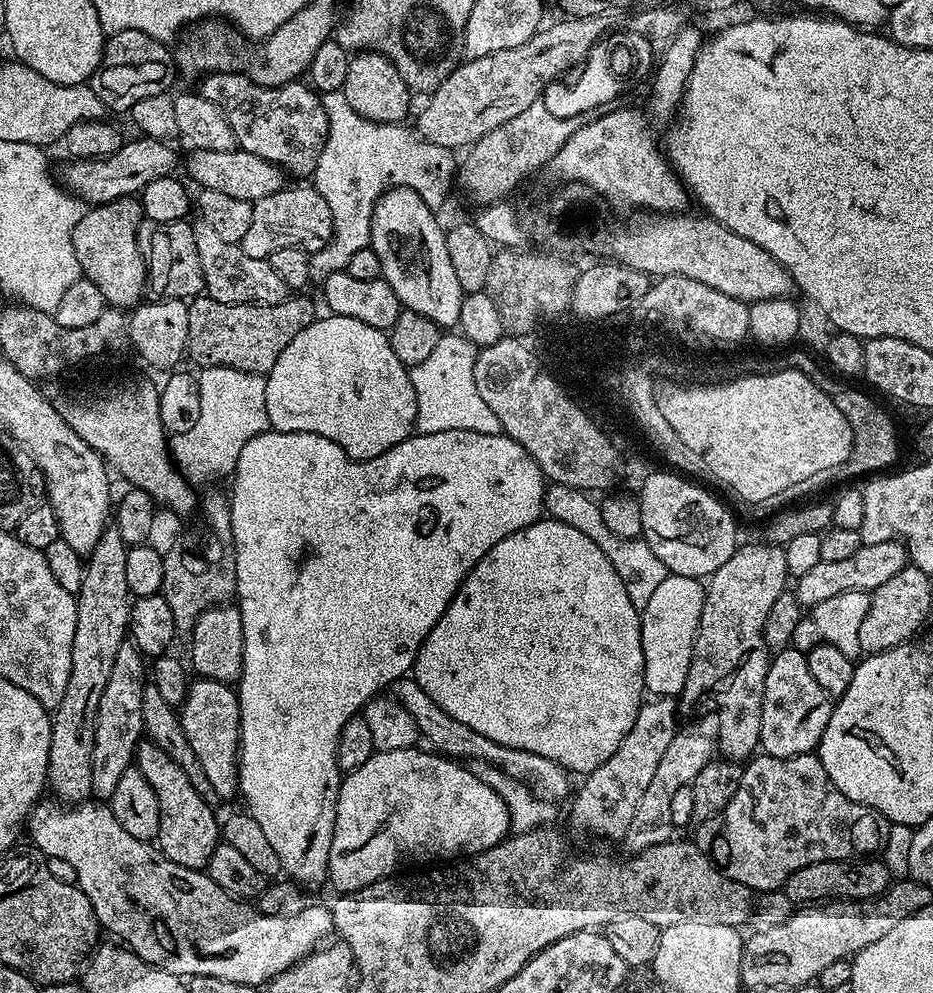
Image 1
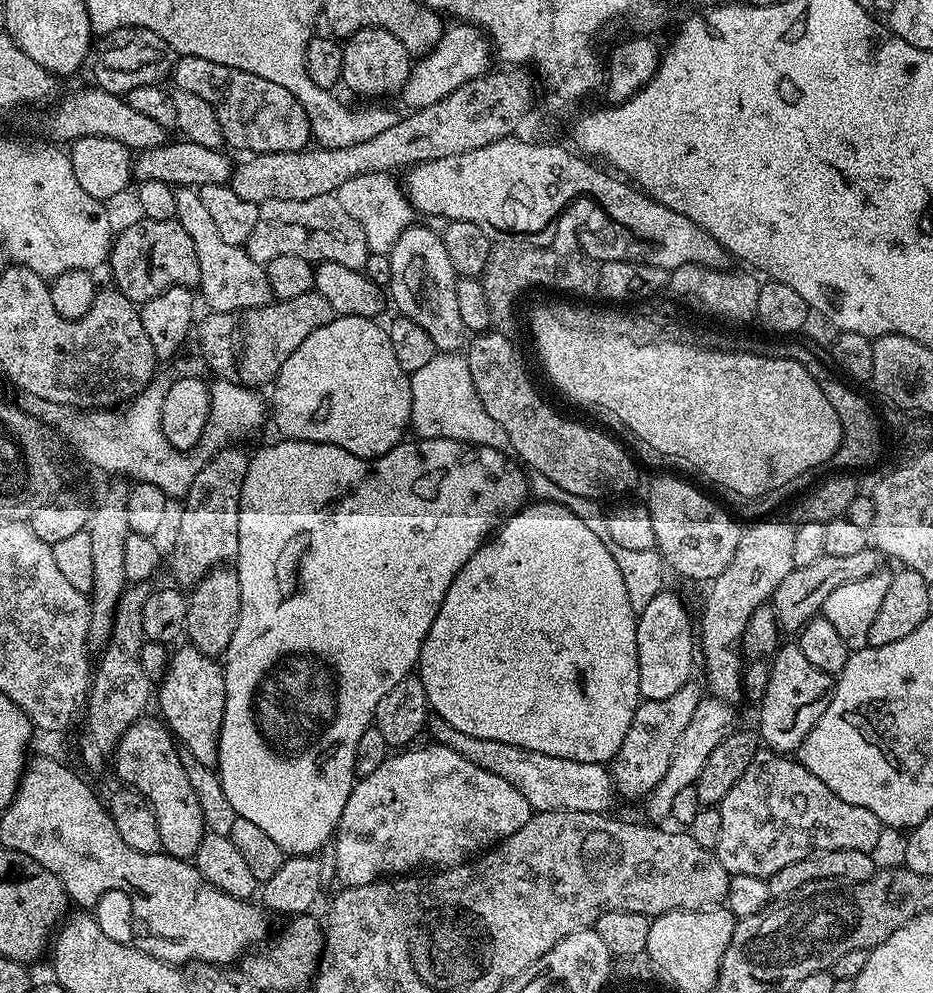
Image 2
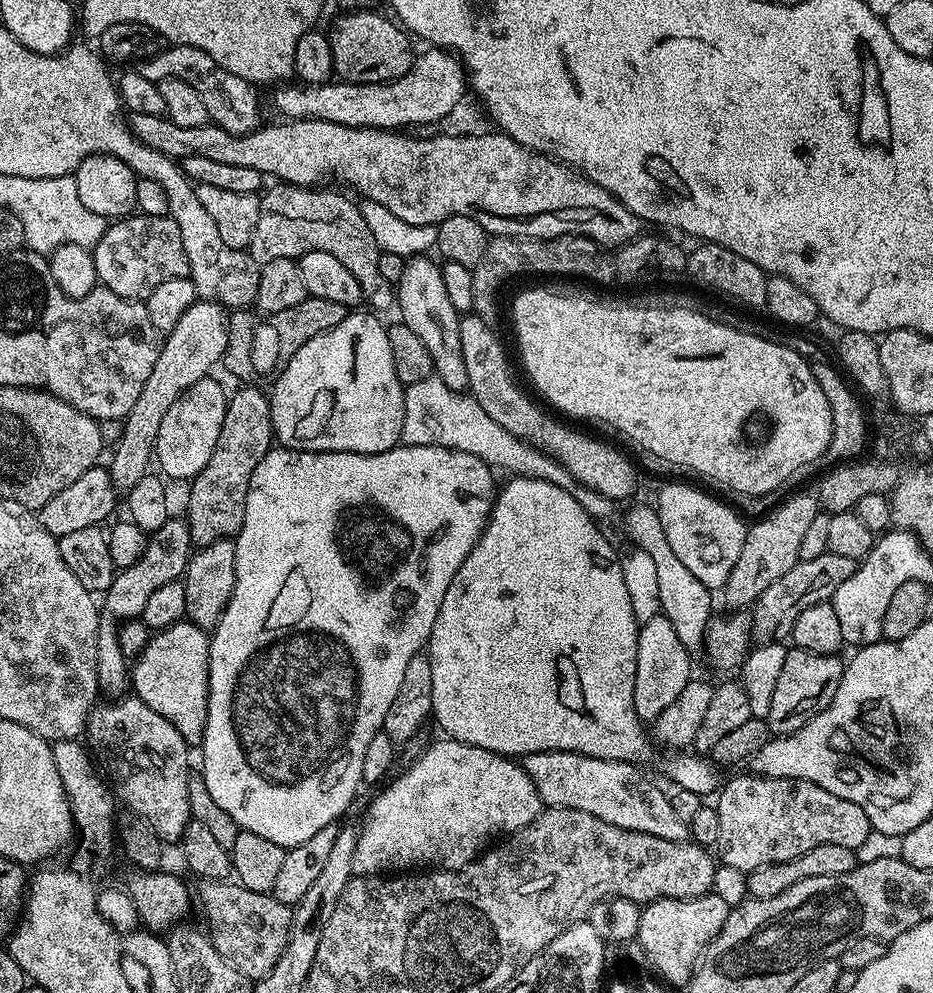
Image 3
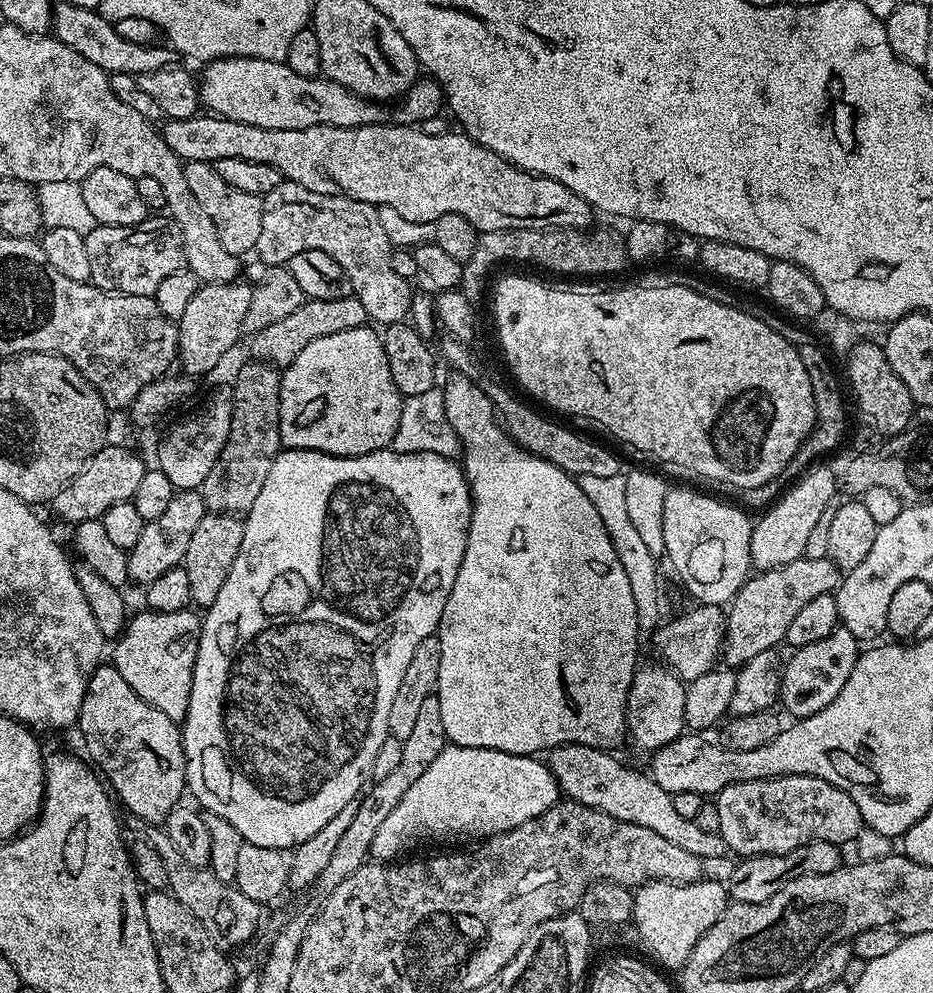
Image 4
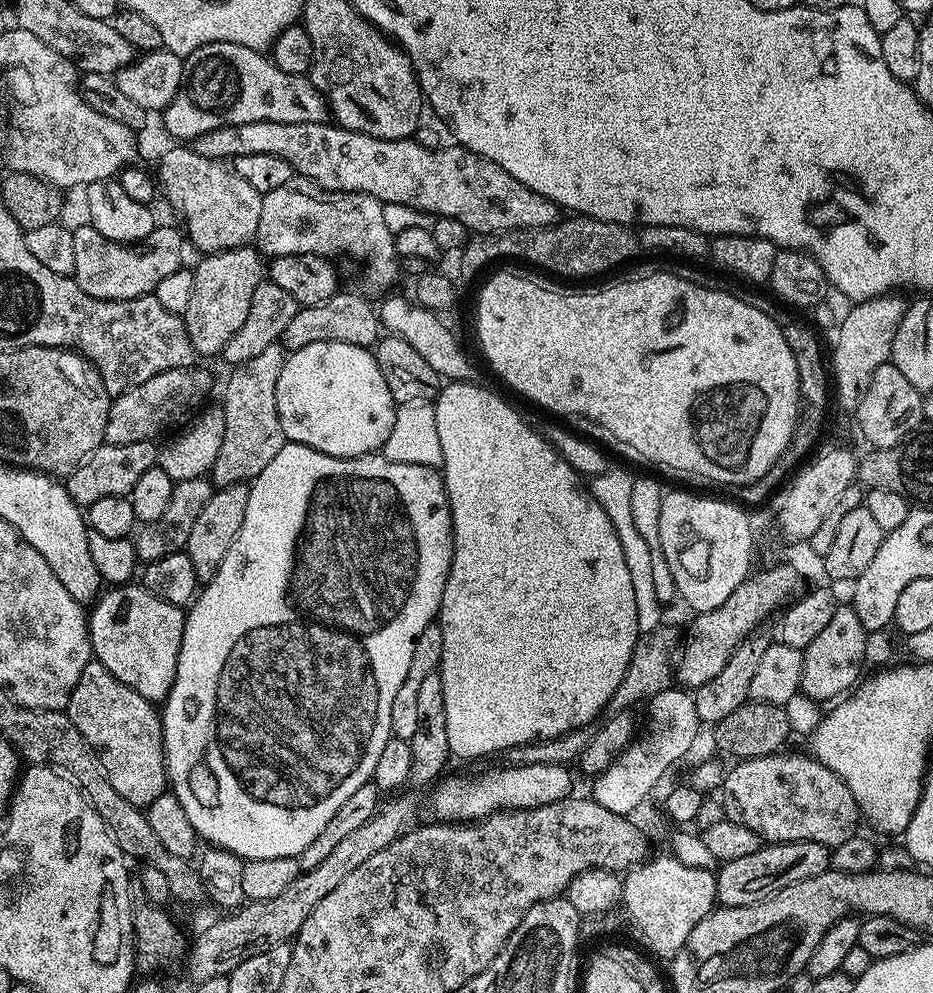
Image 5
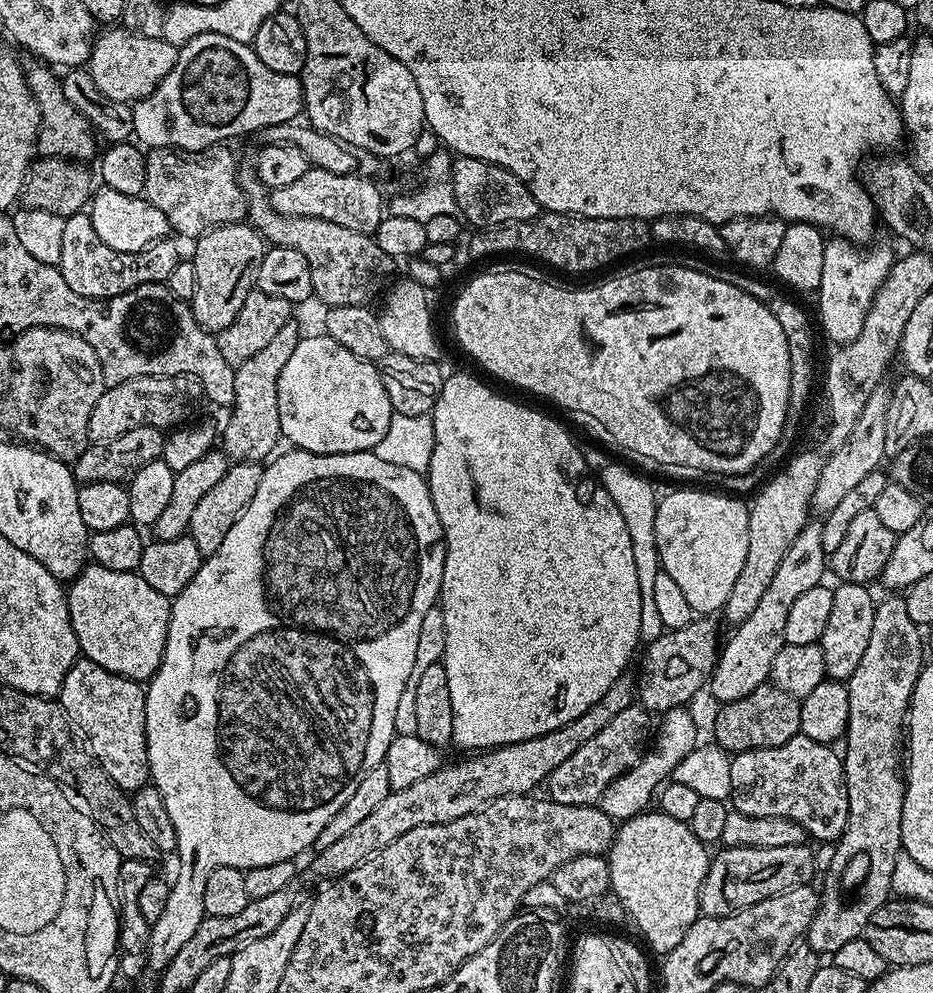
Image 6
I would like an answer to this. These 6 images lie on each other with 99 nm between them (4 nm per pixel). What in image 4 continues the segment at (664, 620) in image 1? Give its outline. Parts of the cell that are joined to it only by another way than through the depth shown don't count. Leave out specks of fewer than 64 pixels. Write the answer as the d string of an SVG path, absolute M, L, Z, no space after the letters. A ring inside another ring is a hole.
M663 663L637 667L628 695L628 732L630 740L645 754L664 748L678 737L685 735L686 684L671 668Z

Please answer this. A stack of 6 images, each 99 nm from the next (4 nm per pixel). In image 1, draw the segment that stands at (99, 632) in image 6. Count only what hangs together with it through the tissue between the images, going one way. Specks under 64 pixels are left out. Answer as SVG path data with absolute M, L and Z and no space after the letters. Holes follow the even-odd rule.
M196 678L188 685L184 703L178 709L180 725L190 750L202 766L202 774L214 786L217 797L228 800L238 792L238 745L240 742L240 698L232 684Z

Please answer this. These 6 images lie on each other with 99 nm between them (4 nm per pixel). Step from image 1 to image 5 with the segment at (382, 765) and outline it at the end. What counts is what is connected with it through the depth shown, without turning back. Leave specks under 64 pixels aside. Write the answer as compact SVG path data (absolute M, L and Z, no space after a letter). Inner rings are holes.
M514 764L492 768L489 772L480 772L471 780L468 776L452 777L445 775L440 783L435 785L436 793L432 796L432 808L436 811L435 819L440 822L475 822L484 819L492 812L503 812L510 808L537 808L550 802L564 800L573 791L572 776L569 769L562 764Z

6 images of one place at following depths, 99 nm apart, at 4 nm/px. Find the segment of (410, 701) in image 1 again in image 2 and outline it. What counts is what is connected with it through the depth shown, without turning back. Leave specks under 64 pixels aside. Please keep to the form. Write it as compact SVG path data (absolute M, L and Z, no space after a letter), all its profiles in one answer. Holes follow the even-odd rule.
M429 715L426 725L426 732L435 743L446 746L450 750L454 750L454 754L462 754L462 758L466 758L466 762L474 762L474 766L482 766L482 770L490 770L490 774L498 774L498 778L506 778L506 782L510 782L510 786L514 786L514 790L518 790L518 794L522 794L522 798L526 798L526 802L530 802L530 806L536 812L603 812L607 813L608 808L614 801L614 789L612 786L611 771L603 764L591 764L590 762L574 762L570 758L554 758L550 754L538 754L538 750L526 750L522 746L510 746L510 742L493 742L490 738L473 738L470 734L462 734L462 730L454 730L454 726L450 726L450 722L446 722L441 716Z

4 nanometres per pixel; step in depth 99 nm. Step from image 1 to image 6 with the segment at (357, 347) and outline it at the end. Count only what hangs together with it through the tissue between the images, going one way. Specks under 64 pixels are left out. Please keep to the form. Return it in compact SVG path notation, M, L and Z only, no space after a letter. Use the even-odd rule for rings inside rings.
M327 334L305 335L298 346L294 346L294 354L290 354L286 366L282 366L282 374L278 378L280 435L301 452L317 452L320 456L329 456L339 452L375 450L378 442L382 442L382 437L386 435L392 413L392 403L386 394L379 367L371 360L350 354L346 346L334 342L334 338Z

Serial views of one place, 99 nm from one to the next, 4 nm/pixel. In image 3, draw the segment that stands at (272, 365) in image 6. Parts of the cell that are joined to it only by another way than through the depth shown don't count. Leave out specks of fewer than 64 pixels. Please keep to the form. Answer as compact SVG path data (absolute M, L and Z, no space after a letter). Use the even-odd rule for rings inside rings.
M240 386L237 387L237 392L234 391L228 398L228 409L226 410L226 418L222 418L222 434L218 434L218 446L214 446L214 454L210 454L210 462L206 462L206 466L202 466L202 470L190 482L192 488L188 492L188 513L186 519L188 529L190 530L190 538L193 545L203 546L205 544L213 544L215 540L227 540L235 538L240 534L240 527L244 525L244 515L246 514L246 498L250 491L250 478L254 474L254 466L258 466L258 462L262 462L262 458L266 458L266 454L274 447L274 433L272 431L272 415L270 414L271 399L267 395L260 393L261 389L256 386Z

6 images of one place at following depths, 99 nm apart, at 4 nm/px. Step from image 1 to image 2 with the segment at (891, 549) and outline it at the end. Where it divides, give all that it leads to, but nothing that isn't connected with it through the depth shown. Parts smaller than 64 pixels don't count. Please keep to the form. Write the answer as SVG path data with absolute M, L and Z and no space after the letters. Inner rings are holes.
M870 546L866 550L857 550L846 558L843 555L839 558L824 555L810 566L798 566L792 569L780 583L778 590L774 590L770 601L781 629L785 633L799 633L801 627L823 609L826 598L830 598L833 590L846 586L846 582L862 582L862 578L870 578L870 574L881 571L880 560L882 561L881 553Z

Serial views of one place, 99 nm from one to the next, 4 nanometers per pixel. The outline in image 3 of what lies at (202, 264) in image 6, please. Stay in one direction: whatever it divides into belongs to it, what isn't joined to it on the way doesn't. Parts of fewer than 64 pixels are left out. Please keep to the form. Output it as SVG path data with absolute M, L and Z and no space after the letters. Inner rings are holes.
M197 298L190 310L182 314L178 326L174 326L174 330L170 330L163 337L158 362L154 362L154 371L150 378L146 378L146 386L142 386L142 394L138 394L134 410L130 410L130 414L124 417L124 429L120 432L116 453L113 454L112 461L107 461L106 464L117 493L127 494L134 490L135 484L143 476L149 475L148 463L153 463L158 426L162 426L162 417L166 410L170 410L170 406L174 406L176 399L186 390L190 390L194 382L209 375L213 371L212 367L223 361L224 351L228 348L228 317L229 313L223 304Z

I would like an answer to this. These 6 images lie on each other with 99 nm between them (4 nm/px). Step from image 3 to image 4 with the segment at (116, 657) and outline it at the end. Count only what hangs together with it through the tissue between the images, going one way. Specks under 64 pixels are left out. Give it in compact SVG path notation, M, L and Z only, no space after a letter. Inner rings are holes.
M177 491L170 506L166 506L165 512L159 518L147 521L138 542L134 542L134 546L127 549L129 581L137 580L140 586L147 586L150 582L154 582L154 578L166 574L166 570L181 567L186 546L190 546L190 538L194 530L198 530L198 522L202 522L205 514L204 500L199 491Z

